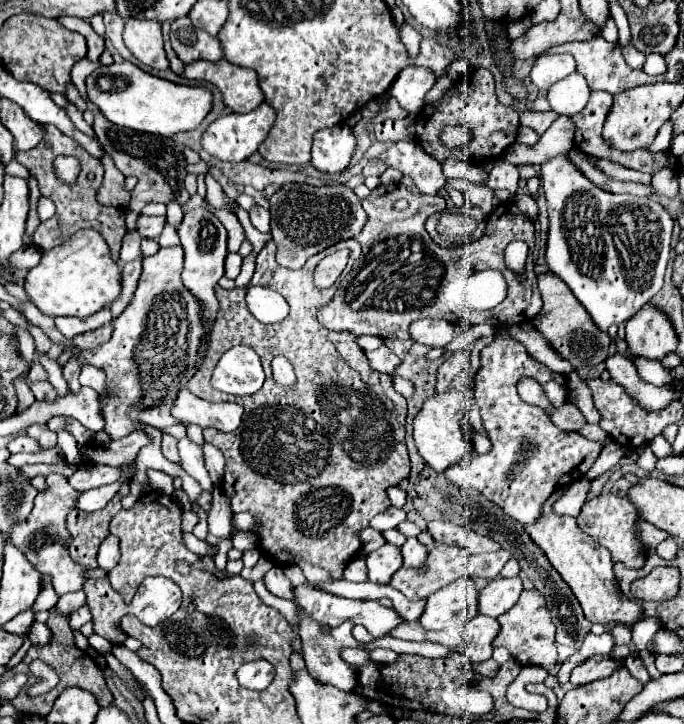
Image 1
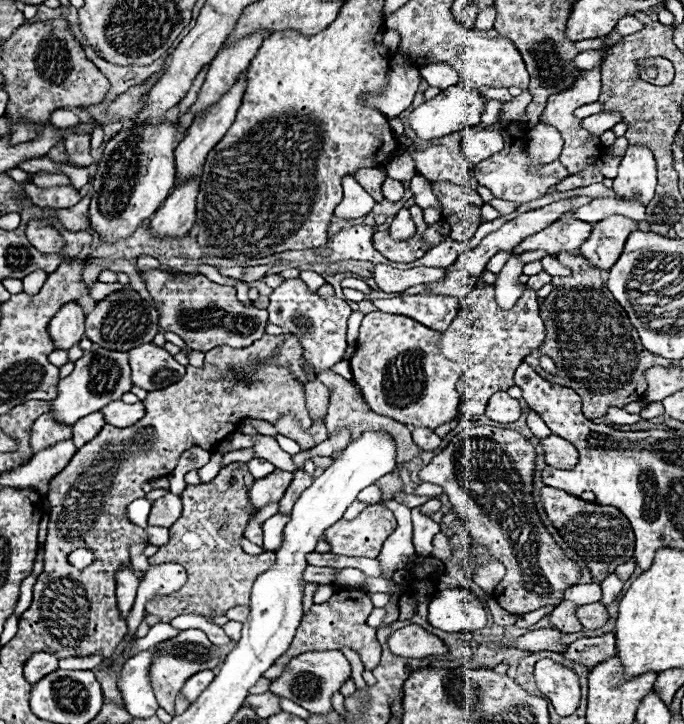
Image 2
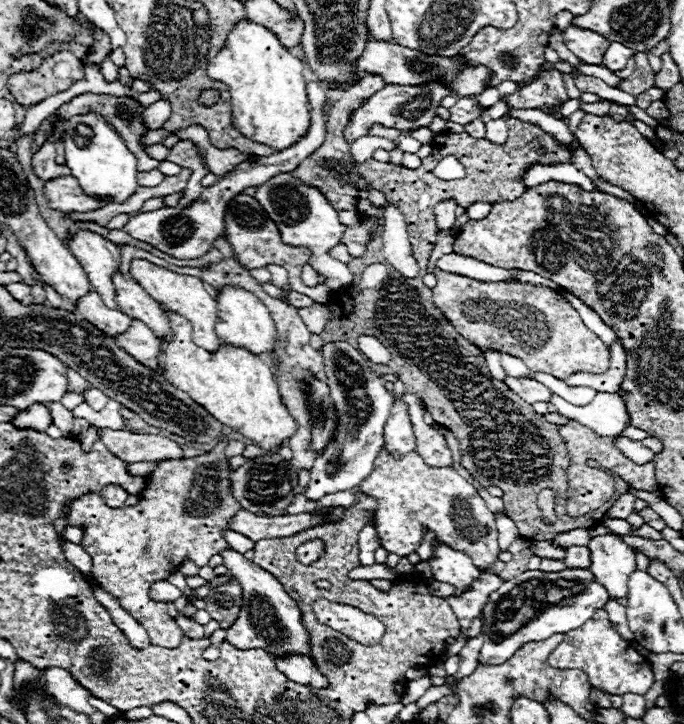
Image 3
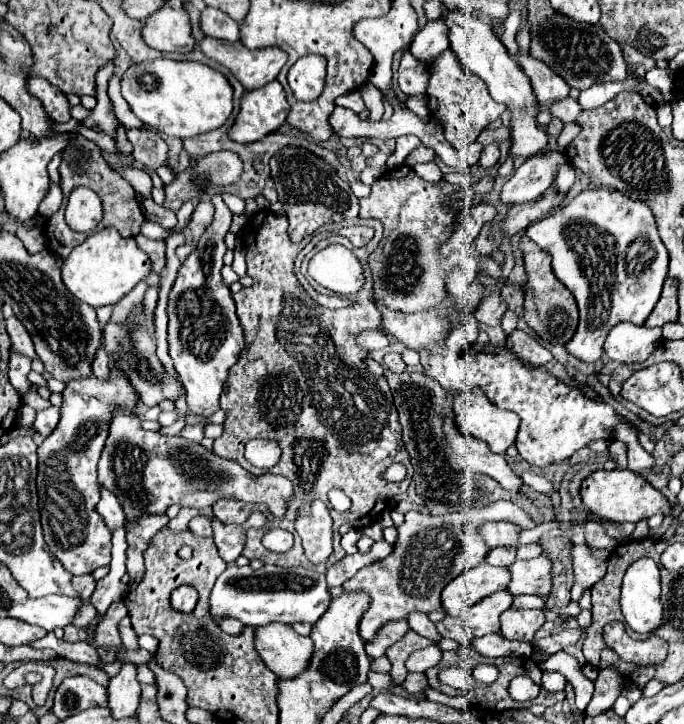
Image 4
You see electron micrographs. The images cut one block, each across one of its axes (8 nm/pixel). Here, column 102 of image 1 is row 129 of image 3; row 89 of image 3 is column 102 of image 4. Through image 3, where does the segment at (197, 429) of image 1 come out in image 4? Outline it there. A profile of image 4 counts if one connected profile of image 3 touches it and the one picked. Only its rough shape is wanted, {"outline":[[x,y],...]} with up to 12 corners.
{"outline":[[72,380],[38,446],[44,540],[72,574],[110,564],[96,512],[108,420],[138,396]]}

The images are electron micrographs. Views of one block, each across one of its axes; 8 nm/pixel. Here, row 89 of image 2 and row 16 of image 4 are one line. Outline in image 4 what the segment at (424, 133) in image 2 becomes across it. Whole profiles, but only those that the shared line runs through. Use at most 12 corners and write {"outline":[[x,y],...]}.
{"outline":[[448,12],[450,48],[512,112],[510,156],[548,148],[528,76],[488,22]]}

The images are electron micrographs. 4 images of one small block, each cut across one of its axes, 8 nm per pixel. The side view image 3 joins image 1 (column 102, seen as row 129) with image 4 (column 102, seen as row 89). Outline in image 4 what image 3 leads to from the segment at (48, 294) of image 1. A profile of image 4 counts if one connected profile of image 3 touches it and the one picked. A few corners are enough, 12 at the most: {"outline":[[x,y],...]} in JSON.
{"outline":[[116,228],[94,232],[64,260],[66,288],[98,308],[152,272]]}

